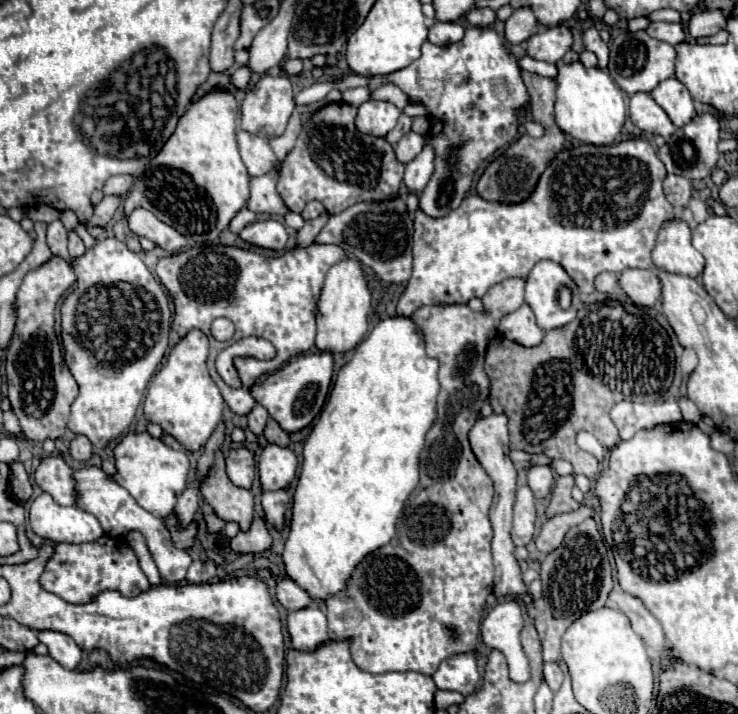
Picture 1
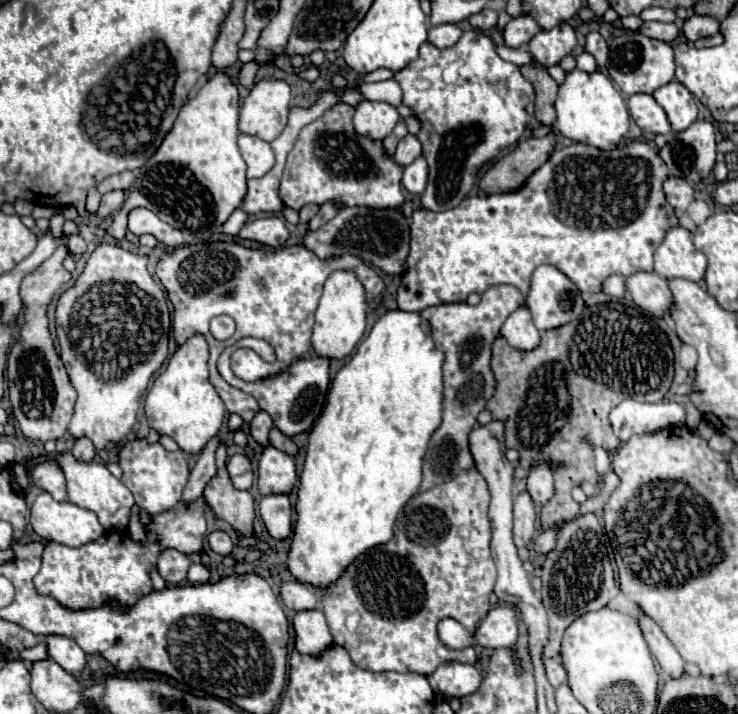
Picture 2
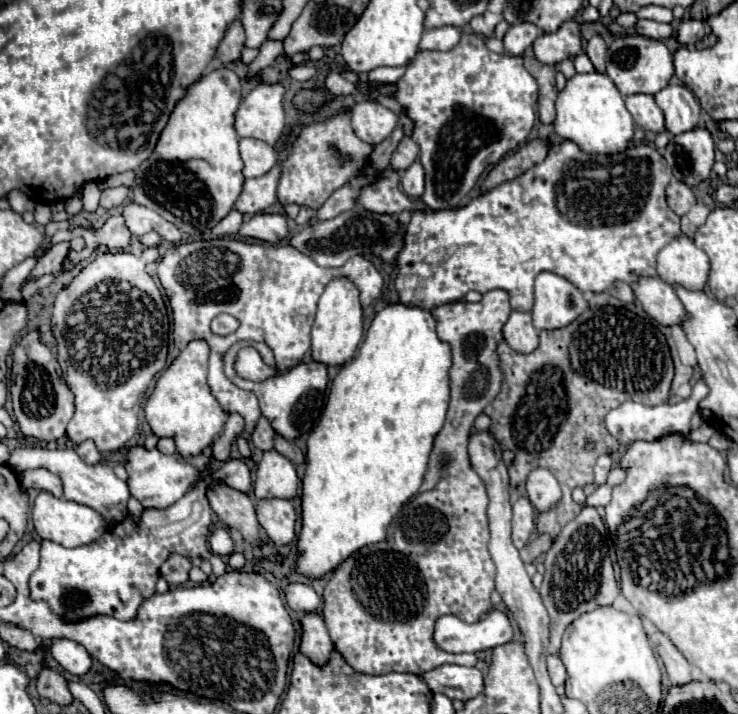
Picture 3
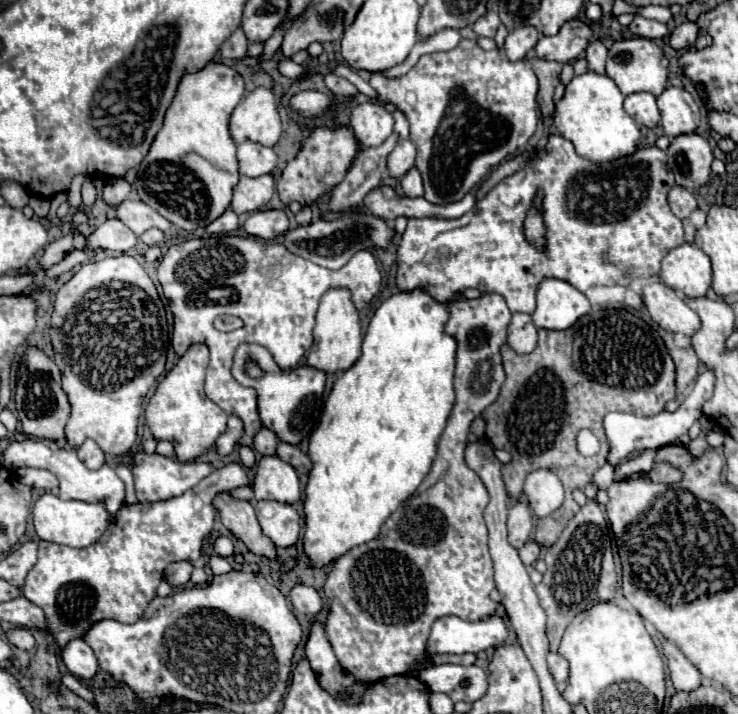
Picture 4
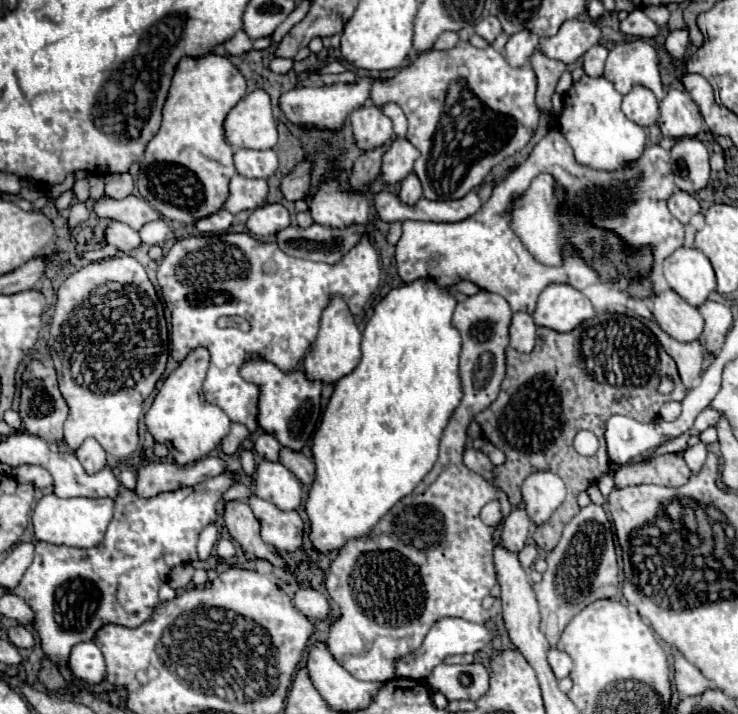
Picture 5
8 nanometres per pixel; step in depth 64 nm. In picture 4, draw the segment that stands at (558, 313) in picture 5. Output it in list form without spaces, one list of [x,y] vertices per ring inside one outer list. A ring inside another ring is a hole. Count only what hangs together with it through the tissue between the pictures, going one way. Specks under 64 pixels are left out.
[[[544,278],[538,284],[538,302],[532,314],[536,328],[566,330],[580,316],[590,312],[588,298],[572,284],[558,278]]]

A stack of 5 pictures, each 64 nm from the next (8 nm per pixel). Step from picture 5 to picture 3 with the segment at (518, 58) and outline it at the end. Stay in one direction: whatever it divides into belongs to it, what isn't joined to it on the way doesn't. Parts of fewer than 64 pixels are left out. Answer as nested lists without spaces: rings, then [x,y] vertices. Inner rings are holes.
[[[520,22],[512,24],[504,36],[504,50],[508,56],[520,56],[540,34],[536,24],[532,22]]]

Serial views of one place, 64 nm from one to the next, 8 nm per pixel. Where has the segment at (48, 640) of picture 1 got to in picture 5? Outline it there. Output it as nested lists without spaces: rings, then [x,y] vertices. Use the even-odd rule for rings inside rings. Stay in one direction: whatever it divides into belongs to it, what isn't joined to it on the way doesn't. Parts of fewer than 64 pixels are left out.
[[[80,642],[72,646],[70,658],[68,658],[68,668],[74,672],[76,678],[88,682],[88,684],[98,684],[104,678],[104,658],[102,652],[96,648],[94,642]]]

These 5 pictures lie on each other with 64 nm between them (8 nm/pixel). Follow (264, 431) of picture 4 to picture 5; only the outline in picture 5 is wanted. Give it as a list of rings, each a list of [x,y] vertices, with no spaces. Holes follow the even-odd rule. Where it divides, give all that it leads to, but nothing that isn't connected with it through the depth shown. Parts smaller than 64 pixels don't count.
[[[260,434],[254,442],[256,452],[266,458],[266,460],[278,460],[278,452],[280,452],[280,442],[272,436],[272,434]]]

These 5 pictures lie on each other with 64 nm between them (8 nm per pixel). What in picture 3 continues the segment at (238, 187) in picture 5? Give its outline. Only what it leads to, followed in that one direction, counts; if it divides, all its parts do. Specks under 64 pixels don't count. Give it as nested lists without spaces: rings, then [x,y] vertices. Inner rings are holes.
[[[278,160],[278,164],[268,174],[260,176],[260,178],[244,180],[242,194],[236,200],[236,210],[240,210],[242,214],[260,214],[266,208],[274,206],[280,172],[282,172],[282,162]]]

